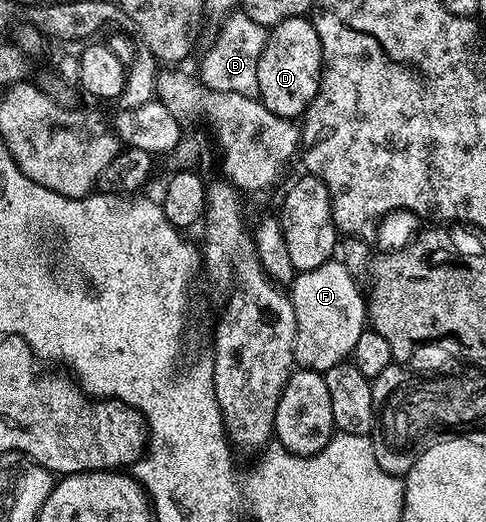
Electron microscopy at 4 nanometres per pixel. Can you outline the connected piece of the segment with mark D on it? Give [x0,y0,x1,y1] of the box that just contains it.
[258,16,323,118]

